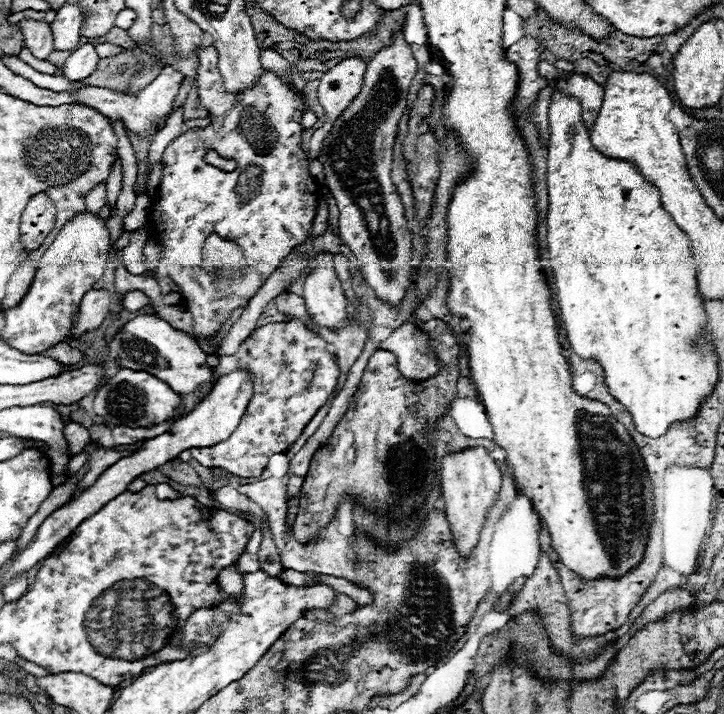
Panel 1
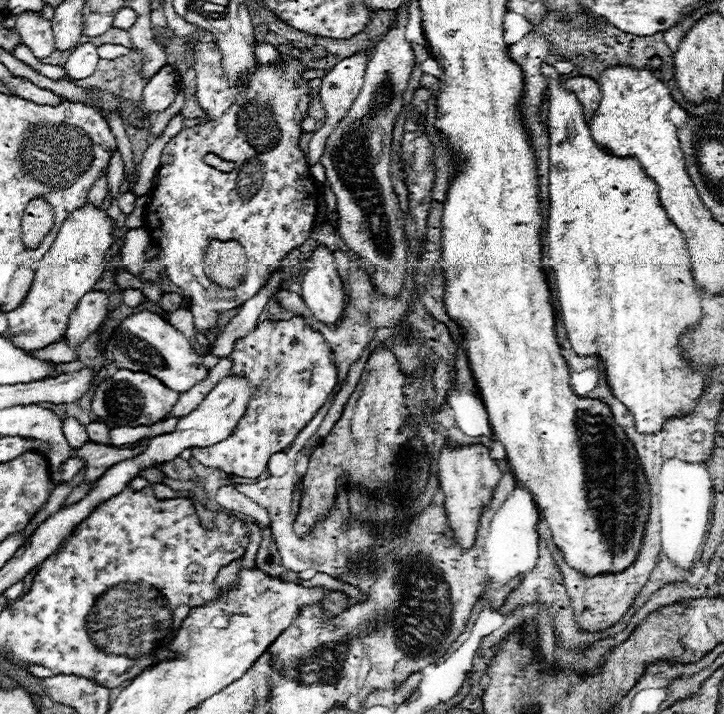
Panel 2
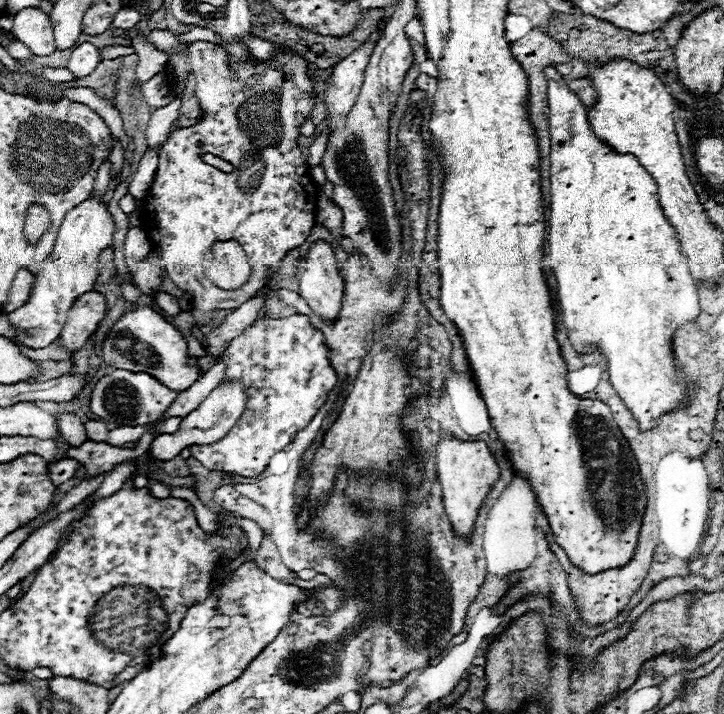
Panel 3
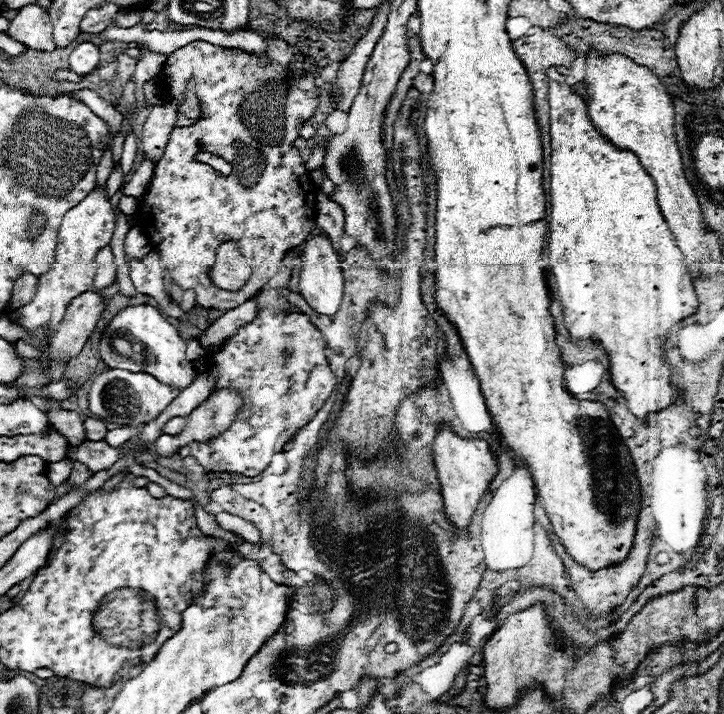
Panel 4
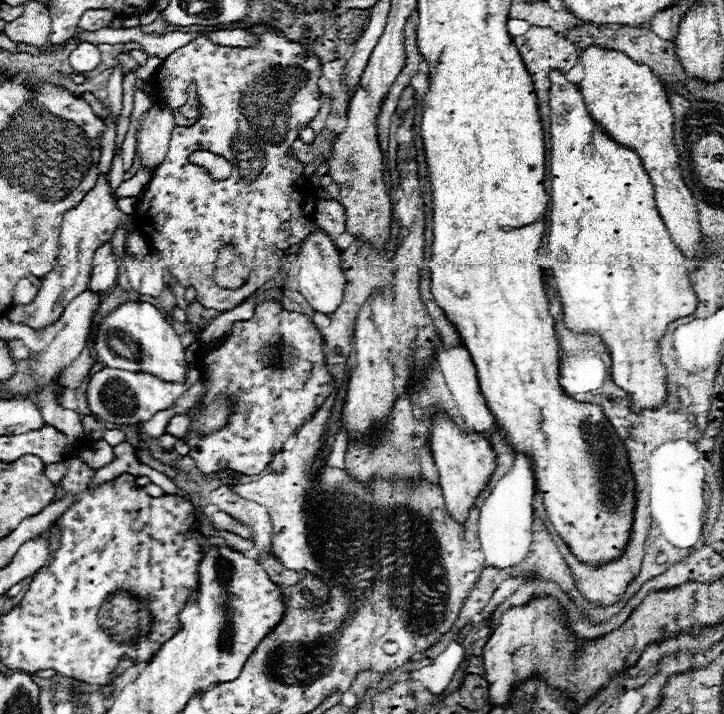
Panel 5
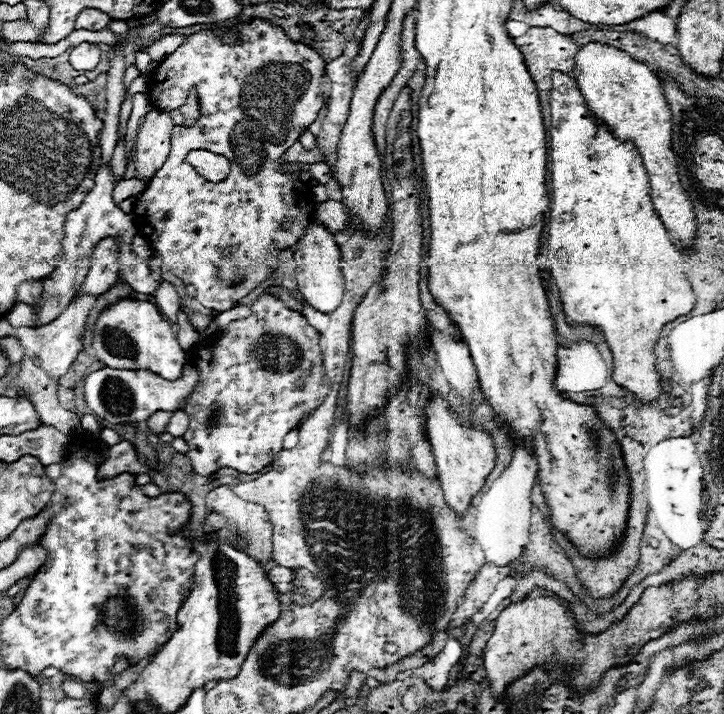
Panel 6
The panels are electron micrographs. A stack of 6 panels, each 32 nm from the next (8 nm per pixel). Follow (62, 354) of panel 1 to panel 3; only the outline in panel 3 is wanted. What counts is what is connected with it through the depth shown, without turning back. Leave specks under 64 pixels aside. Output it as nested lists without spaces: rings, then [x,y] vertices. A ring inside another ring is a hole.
[[[50,344],[46,348],[40,350],[32,350],[32,348],[20,348],[24,356],[28,356],[30,360],[54,360],[54,362],[62,362],[62,360],[72,360],[72,354],[58,346],[58,344]]]

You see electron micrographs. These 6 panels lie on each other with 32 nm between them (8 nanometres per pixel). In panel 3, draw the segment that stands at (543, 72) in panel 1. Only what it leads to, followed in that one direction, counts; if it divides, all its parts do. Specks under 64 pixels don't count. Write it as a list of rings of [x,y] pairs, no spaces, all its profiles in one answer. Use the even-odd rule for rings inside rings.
[[[546,66],[544,68],[544,76],[548,78],[548,124],[550,124],[550,218],[548,218],[548,258],[550,258],[550,266],[554,270],[556,276],[556,294],[558,294],[558,302],[560,302],[560,310],[562,310],[562,320],[564,326],[568,330],[568,338],[572,342],[572,346],[576,348],[576,352],[584,354],[584,352],[594,352],[600,350],[604,354],[604,358],[608,360],[608,380],[612,384],[612,388],[616,390],[616,394],[620,396],[620,400],[628,406],[628,410],[632,412],[632,416],[638,420],[638,428],[640,430],[652,430],[654,426],[658,426],[658,420],[662,414],[672,412],[674,408],[684,408],[688,406],[688,396],[690,396],[690,380],[682,378],[680,372],[676,370],[676,362],[674,362],[674,350],[672,350],[672,336],[674,332],[688,322],[694,322],[700,316],[700,296],[698,296],[698,288],[690,276],[688,270],[688,260],[686,254],[680,246],[678,234],[676,230],[670,226],[668,218],[664,216],[660,204],[658,204],[658,186],[656,182],[648,176],[648,172],[640,166],[640,162],[636,160],[636,156],[632,154],[616,154],[614,150],[610,150],[606,144],[602,144],[594,132],[592,126],[586,118],[586,108],[580,102],[580,98],[570,92],[566,88],[564,78],[554,70],[554,66]]]

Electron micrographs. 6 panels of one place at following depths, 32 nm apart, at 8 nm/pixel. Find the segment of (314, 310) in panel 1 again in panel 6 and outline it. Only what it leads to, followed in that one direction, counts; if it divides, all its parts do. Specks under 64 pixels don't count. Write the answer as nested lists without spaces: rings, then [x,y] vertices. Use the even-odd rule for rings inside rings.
[[[312,222],[308,228],[306,236],[298,240],[294,260],[298,264],[298,292],[304,296],[304,300],[318,312],[334,312],[338,304],[342,302],[342,292],[344,292],[344,276],[340,268],[340,252],[334,242],[334,236],[326,232],[320,224]]]

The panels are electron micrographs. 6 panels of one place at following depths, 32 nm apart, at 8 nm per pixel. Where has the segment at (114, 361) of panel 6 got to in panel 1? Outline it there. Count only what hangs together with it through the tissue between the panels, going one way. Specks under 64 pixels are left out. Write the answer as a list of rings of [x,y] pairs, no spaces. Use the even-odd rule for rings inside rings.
[[[138,314],[134,320],[126,322],[114,342],[110,344],[110,358],[120,360],[124,368],[130,370],[146,370],[166,384],[170,384],[172,390],[178,394],[192,394],[196,388],[204,388],[204,396],[214,388],[214,368],[204,366],[206,364],[206,352],[200,348],[200,344],[184,334],[182,330],[172,328],[168,322],[160,320],[152,314]]]

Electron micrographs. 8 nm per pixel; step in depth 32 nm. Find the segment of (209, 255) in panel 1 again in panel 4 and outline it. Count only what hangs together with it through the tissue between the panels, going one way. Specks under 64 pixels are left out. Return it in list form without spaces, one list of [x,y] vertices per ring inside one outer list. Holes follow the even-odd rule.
[[[224,242],[216,248],[216,260],[210,270],[210,280],[224,290],[238,290],[250,278],[250,266],[238,250],[236,242]]]

